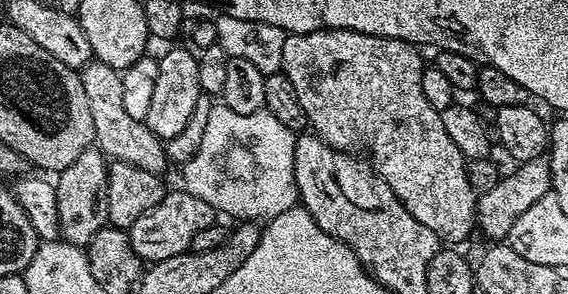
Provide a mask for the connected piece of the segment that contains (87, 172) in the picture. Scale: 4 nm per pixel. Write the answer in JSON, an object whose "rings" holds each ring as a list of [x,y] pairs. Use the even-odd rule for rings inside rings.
{"rings":[[[85,150],[57,175],[54,191],[60,212],[61,237],[74,246],[90,245],[92,236],[110,221],[108,216],[108,159],[101,150]]]}

